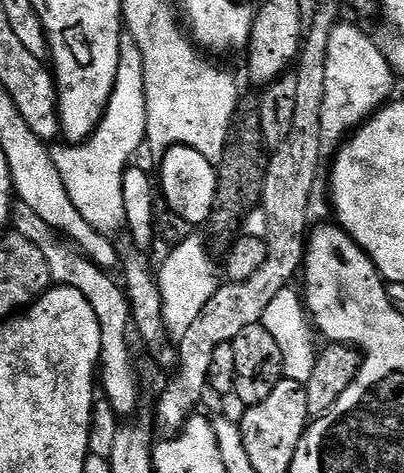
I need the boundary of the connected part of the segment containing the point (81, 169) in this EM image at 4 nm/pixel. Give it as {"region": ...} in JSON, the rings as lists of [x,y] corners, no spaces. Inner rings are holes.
{"region":[[[121,34],[118,45],[118,77],[114,79],[112,100],[108,102],[108,110],[104,113],[104,119],[96,128],[92,138],[84,140],[79,145],[63,145],[64,147],[51,148],[54,165],[58,165],[58,173],[62,173],[62,181],[66,184],[66,191],[70,193],[70,199],[74,201],[74,207],[94,229],[98,229],[103,235],[115,236],[115,231],[124,231],[126,224],[126,205],[122,197],[122,181],[124,174],[133,162],[132,155],[136,155],[145,146],[147,137],[147,105],[146,105],[146,80],[143,72],[143,54],[138,49],[134,37]]]}

